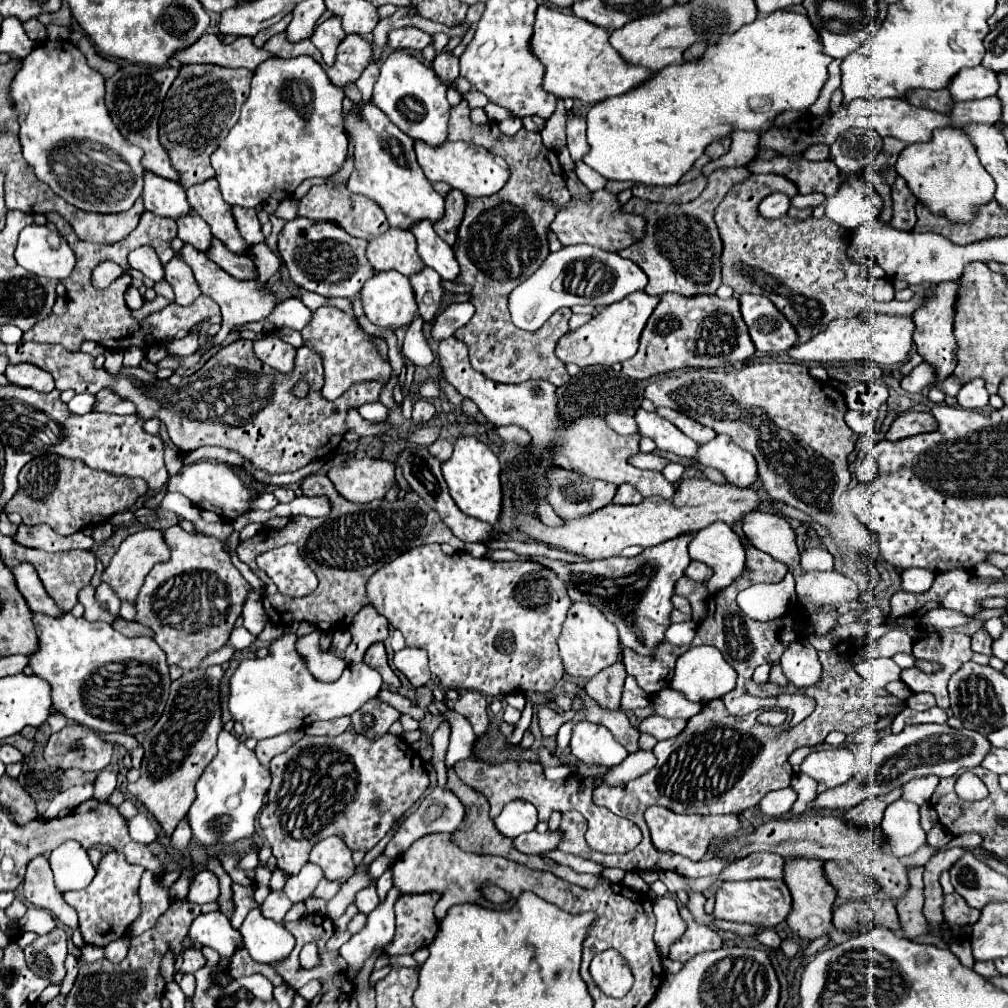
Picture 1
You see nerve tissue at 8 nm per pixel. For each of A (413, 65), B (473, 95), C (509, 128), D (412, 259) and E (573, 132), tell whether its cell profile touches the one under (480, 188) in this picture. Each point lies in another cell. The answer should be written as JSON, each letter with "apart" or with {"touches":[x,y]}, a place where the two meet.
{"A":{"touches":[429,145]},"B":"apart","C":"apart","D":"apart","E":"apart"}

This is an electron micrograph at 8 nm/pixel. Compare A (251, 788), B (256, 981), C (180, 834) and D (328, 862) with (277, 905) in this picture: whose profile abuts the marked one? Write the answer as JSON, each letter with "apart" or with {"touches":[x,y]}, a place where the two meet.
{"A":"apart","B":"apart","C":"apart","D":"apart"}

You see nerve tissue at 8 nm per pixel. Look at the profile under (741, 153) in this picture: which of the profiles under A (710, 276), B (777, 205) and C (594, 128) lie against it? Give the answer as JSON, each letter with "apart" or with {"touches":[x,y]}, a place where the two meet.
{"A":{"touches":[728,166]},"B":"apart","C":{"touches":[745,130]}}

